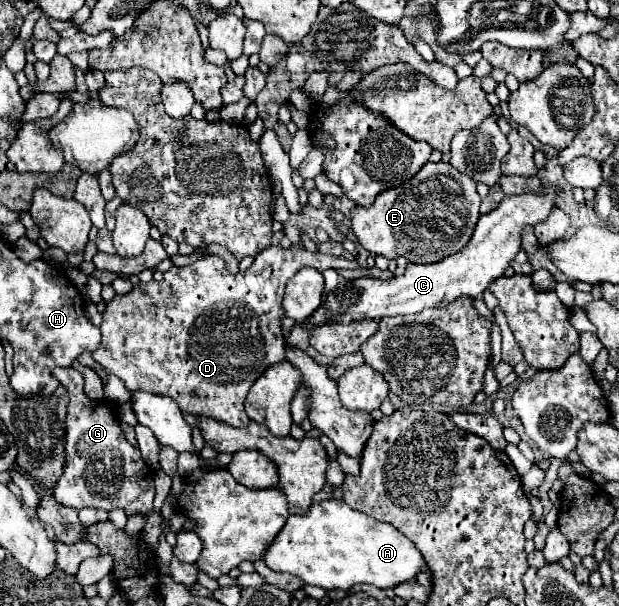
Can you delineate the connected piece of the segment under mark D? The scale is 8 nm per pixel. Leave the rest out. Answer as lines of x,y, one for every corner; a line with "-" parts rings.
268,246
258,252
252,266
244,272
230,274
218,256
204,256
190,266
174,266
164,272
164,280
138,284
124,296
114,296
104,310
102,320
102,348
98,348
92,358
102,364
108,374
118,376
128,390
154,392
170,396
178,402
180,410
190,414
206,414
214,420
226,422
230,426
244,426
250,418
244,412
244,400
250,386
262,376
266,368
284,360
284,334
280,328
282,316
282,296
286,282
300,268
354,268
360,270
356,260
348,262
344,258
328,254
312,254
306,248
290,246
288,250
280,246

